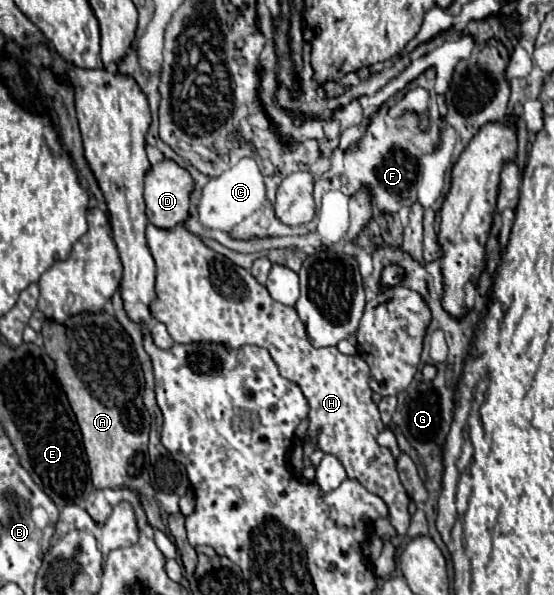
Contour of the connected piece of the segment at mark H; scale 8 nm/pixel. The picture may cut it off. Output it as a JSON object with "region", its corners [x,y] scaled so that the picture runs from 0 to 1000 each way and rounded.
{"region":[[[267,378],[264,385],[267,415],[274,422],[274,432],[282,439],[282,506],[271,513],[278,533],[303,550],[307,566],[314,576],[390,576],[404,580],[412,587],[433,587],[437,580],[466,580],[487,590],[491,603],[502,613],[502,624],[509,634],[538,647],[556,671],[560,694],[556,694],[556,728],[552,738],[567,738],[574,755],[581,761],[610,768],[617,778],[628,805],[646,808],[657,815],[668,829],[682,832],[700,849],[700,872],[704,882],[715,889],[718,899],[733,899],[740,882],[740,835],[733,832],[733,822],[726,818],[715,792],[715,771],[704,761],[704,755],[679,745],[682,728],[693,721],[686,708],[682,684],[671,677],[671,654],[664,650],[664,613],[650,597],[621,597],[606,583],[563,583],[545,539],[534,533],[534,519],[509,513],[495,506],[477,479],[469,479],[451,455],[440,449],[430,449],[426,442],[415,442],[404,429],[383,422],[375,412],[365,408],[361,398],[336,388],[329,378],[296,388],[278,378]]]}

